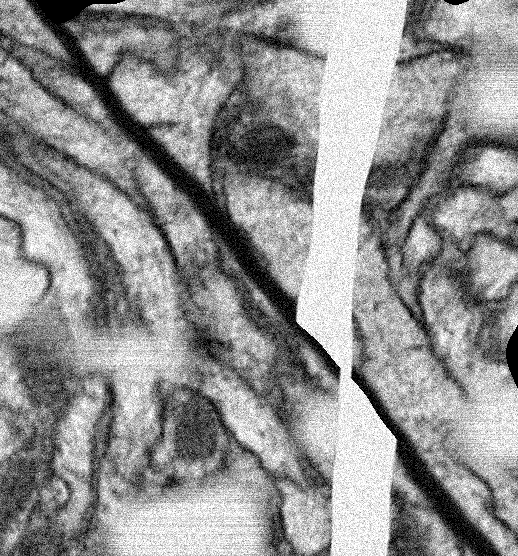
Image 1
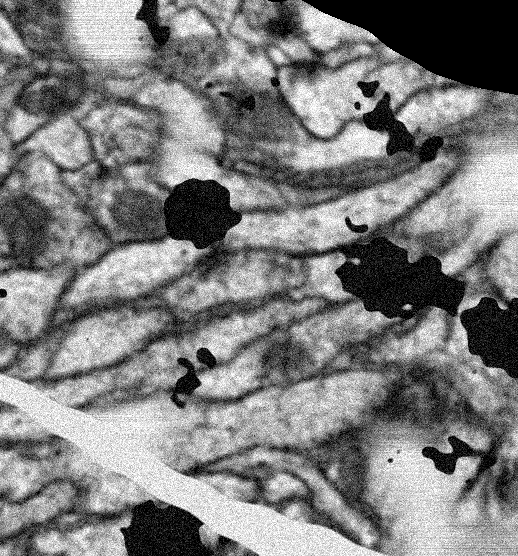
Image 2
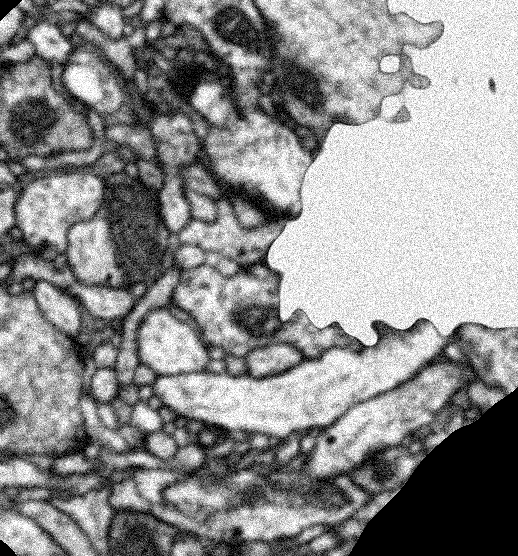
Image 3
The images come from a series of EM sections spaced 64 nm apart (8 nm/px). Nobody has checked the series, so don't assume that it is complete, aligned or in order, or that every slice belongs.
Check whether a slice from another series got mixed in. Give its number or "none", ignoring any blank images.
3

